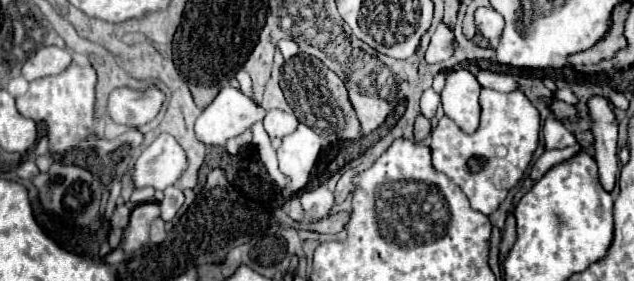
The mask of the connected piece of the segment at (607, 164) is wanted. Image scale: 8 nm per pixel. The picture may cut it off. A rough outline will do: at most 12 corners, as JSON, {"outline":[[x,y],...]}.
{"outline":[[608,97],[586,103],[606,191],[618,175],[618,123]]}

